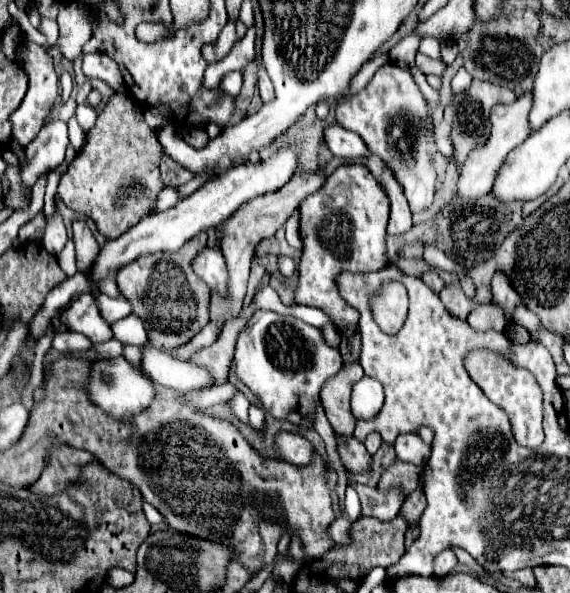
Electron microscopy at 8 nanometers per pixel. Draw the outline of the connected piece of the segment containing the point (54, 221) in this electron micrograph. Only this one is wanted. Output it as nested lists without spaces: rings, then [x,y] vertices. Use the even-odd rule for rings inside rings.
[[[55,212],[53,216],[45,216],[45,220],[47,220],[47,226],[45,226],[41,244],[45,246],[49,254],[57,256],[63,250],[63,246],[67,244],[67,230],[65,230],[65,224],[59,212]]]

